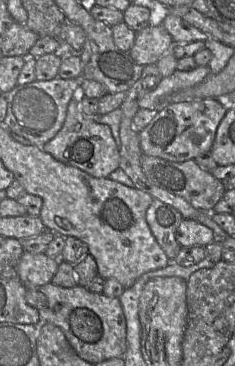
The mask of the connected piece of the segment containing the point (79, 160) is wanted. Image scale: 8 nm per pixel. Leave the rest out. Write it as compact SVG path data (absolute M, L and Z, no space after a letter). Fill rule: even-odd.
M79 93L69 102L66 119L60 131L48 141L42 150L52 155L56 160L76 167L96 178L108 178L119 168L120 153L111 128L86 118L79 107Z

